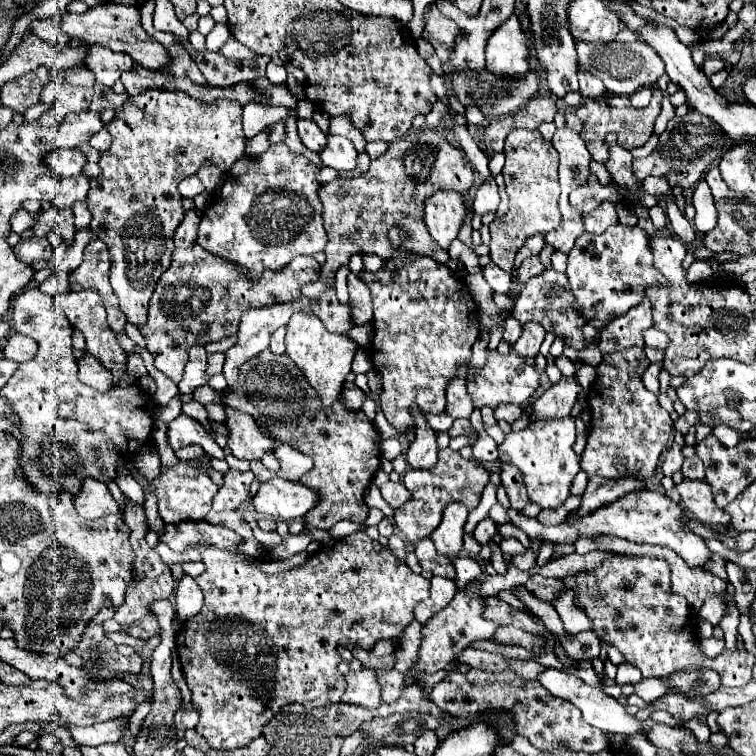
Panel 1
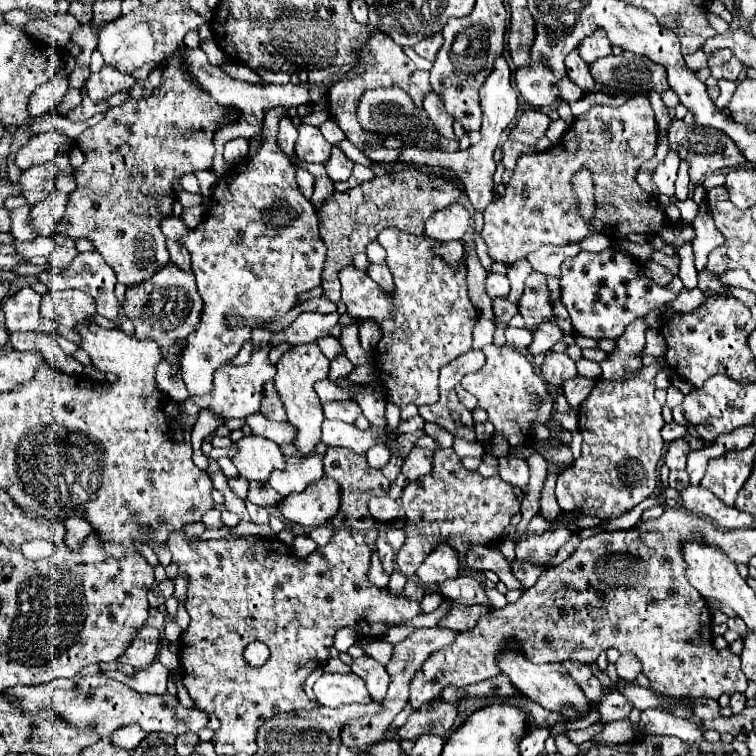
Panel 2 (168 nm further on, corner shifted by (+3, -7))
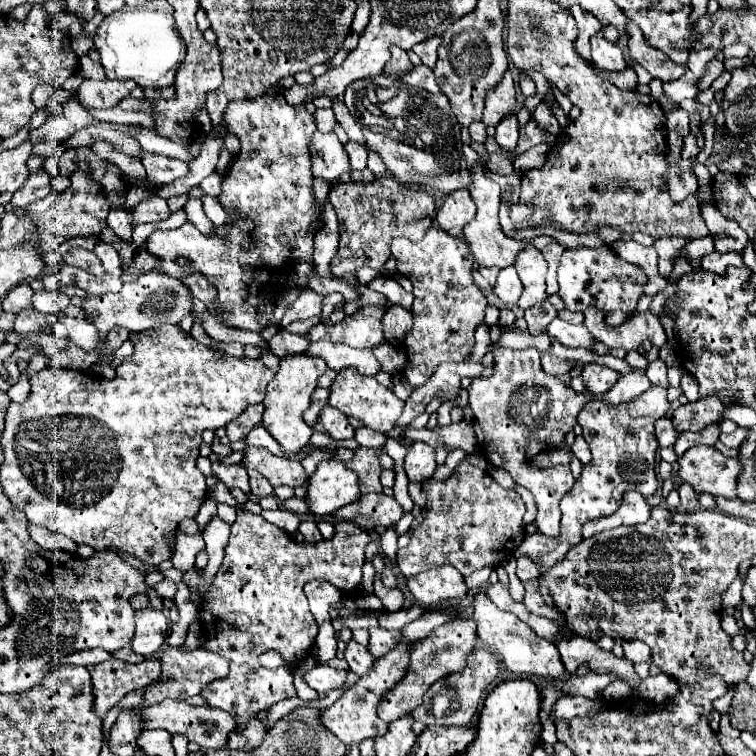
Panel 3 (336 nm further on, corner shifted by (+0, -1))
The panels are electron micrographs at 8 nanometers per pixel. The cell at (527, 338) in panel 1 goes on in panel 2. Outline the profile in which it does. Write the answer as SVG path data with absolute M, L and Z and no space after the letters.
M542 323L534 333L532 333L532 343L528 345L528 353L530 355L538 355L538 353L546 353L554 343L562 341L562 329L556 323Z

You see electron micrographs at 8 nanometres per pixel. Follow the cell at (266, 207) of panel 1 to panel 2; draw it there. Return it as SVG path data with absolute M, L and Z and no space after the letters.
M274 107L266 111L264 127L266 137L260 147L260 151L232 167L234 171L228 173L226 179L218 183L214 189L214 197L208 205L208 211L202 219L202 223L188 231L182 237L184 247L192 255L192 273L196 275L198 291L204 299L204 313L198 323L198 327L188 335L188 345L184 347L180 355L182 365L182 381L186 383L186 389L192 395L206 395L212 391L212 375L220 365L226 365L242 347L246 339L250 339L252 327L256 327L252 321L244 327L230 329L224 315L228 311L238 311L248 319L276 319L286 315L294 305L296 297L304 291L310 291L320 283L320 273L326 261L326 247L322 243L322 237L318 233L318 221L316 221L316 209L310 201L304 199L304 195L298 189L296 183L296 169L276 145L276 129L282 115L286 113L284 107Z

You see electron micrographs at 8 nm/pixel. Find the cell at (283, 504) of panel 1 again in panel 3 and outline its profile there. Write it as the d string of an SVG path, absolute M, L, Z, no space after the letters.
M327 459L317 465L307 491L307 505L313 515L327 517L343 505L355 503L359 497L361 489L357 473L349 469L347 463L339 459Z

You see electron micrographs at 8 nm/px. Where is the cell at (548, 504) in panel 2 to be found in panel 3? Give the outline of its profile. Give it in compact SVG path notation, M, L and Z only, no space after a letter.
M529 347L523 351L513 349L495 349L495 373L489 379L475 379L469 391L469 405L475 417L473 429L477 437L477 447L485 455L485 459L509 471L513 481L525 489L529 489L537 503L537 519L535 525L539 533L545 537L559 537L559 501L565 493L571 491L573 475L569 465L555 465L547 469L535 469L531 459L547 449L563 449L549 445L563 445L563 435L573 429L575 417L583 409L587 401L599 399L607 401L607 405L621 405L639 397L651 387L651 381L645 377L645 371L635 369L629 375L621 375L617 385L603 394L591 394L585 390L582 396L575 397L575 391L567 387L561 379L547 375L541 369L539 351Z

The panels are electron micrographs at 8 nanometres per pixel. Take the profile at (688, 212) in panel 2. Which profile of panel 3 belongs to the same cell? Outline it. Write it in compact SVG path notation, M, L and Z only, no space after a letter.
M713 205L701 207L701 213L711 235L715 235L717 251L743 251L745 249L749 237L735 221L723 217Z

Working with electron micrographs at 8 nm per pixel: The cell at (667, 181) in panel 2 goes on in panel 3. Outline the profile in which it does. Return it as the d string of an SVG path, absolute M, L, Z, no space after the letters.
M689 133L685 137L685 145L683 145L683 159L691 159L693 155L699 153L699 145L697 145L697 135Z

